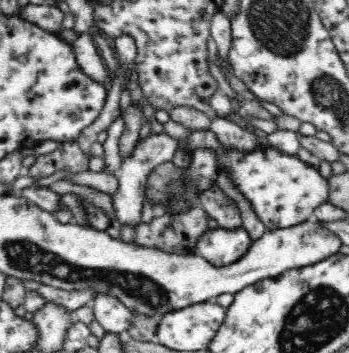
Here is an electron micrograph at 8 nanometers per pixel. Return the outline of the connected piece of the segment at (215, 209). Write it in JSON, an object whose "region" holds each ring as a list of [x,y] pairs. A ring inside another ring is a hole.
{"region":[[[213,186],[211,189],[206,190],[200,193],[198,196],[198,200],[200,201],[199,205],[203,208],[211,218],[217,220],[219,224],[219,228],[223,228],[224,230],[238,230],[238,228],[242,227],[242,221],[240,219],[239,210],[235,206],[231,205],[232,200],[224,195],[224,192],[219,189],[217,186]]]}

